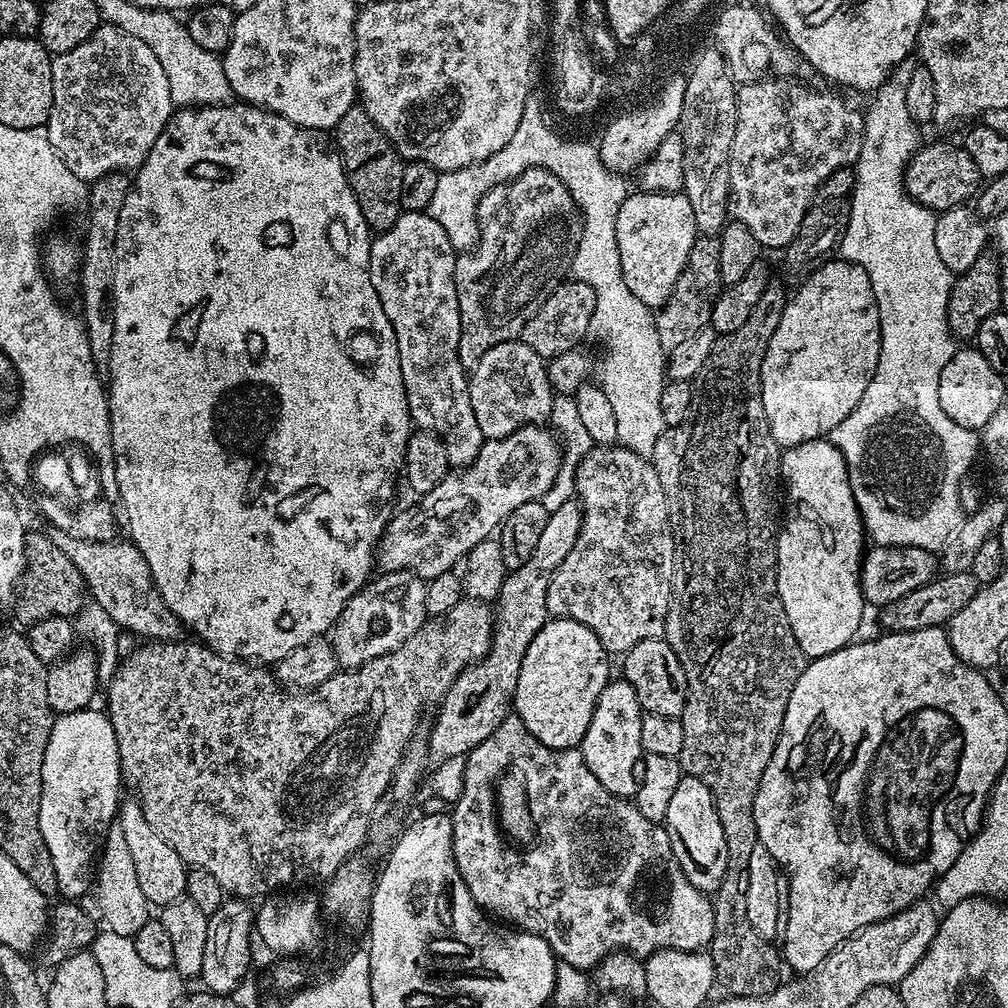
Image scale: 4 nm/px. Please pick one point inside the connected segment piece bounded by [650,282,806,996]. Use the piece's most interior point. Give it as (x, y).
(720, 470)

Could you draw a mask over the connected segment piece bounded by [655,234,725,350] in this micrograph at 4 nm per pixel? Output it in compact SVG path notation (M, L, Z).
M704 234L697 238L682 274L678 274L678 282L674 282L670 298L655 313L658 338L666 350L686 342L686 338L694 338L694 334L711 325L712 307L725 287L718 266L719 253L720 241L715 235Z

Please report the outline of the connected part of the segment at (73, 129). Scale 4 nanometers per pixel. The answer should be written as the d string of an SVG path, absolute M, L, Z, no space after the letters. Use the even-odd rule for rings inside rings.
M101 23L94 34L90 34L86 42L74 46L74 50L52 56L52 81L54 94L47 123L50 143L66 166L85 182L113 174L128 174L139 168L174 111L170 82L166 82L166 74L150 46L126 34L126 30L106 23Z

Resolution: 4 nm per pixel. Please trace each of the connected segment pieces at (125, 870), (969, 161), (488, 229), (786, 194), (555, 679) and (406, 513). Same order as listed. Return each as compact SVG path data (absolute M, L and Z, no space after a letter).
M118 826L109 829L98 856L98 871L94 876L94 897L99 914L104 915L103 927L122 936L133 937L150 919L150 905L142 886L138 886L138 873L134 871L134 858L126 847L126 838Z
M959 143L927 144L913 152L912 159L904 168L904 189L923 208L930 208L937 214L967 205L976 187L978 192L982 184L978 166L974 166L974 158L970 158L968 151Z
M527 168L518 178L494 186L478 202L476 221L480 238L471 250L456 257L454 282L458 290L460 337L458 358L466 370L494 346L519 337L520 331L559 284L564 283L582 234L580 208L568 187L545 168Z
M765 78L744 82L736 89L736 125L734 126L734 142L730 146L730 158L728 159L728 173L730 174L730 186L728 187L728 215L733 220L742 222L742 226L747 226L750 234L758 238L761 249L777 248L783 250L788 243L798 234L802 226L802 218L822 182L834 174L834 170L839 168L852 168L856 163L858 154L862 150L864 141L864 117L858 111L855 112L846 101L840 96L835 96L832 92L819 92L816 88L811 88L808 84L799 84L796 78Z
M549 619L548 623L538 630L534 642L526 650L526 658L522 658L522 670L518 670L518 690L514 701L515 715L542 742L551 748L574 748L584 741L586 730L590 726L590 718L596 709L602 690L608 685L608 660L610 654L598 642L598 638L586 626L573 620Z
M528 424L525 428L514 430L514 434L506 434L506 438L498 438L497 440L485 440L482 450L478 450L478 458L474 458L474 462L468 468L449 471L446 478L442 478L442 482L438 482L438 486L434 486L434 490L430 490L424 496L419 497L409 508L404 508L395 513L392 519L388 521L386 530L382 534L380 543L376 545L374 553L374 564L380 572L413 572L416 576L420 576L425 582L438 578L438 574L446 574L453 571L463 561L464 557L474 546L478 546L478 542L489 539L503 524L505 518L510 514L514 514L514 510L518 510L518 506L522 506L525 502L538 500L547 497L547 492L551 490L552 483L556 480L556 475L560 472L560 444L547 432L547 427L539 424Z

